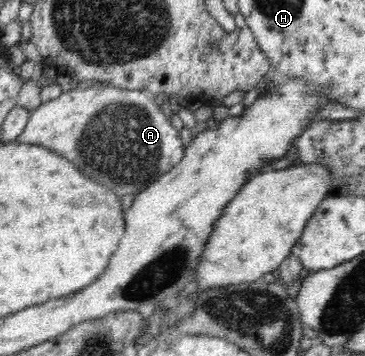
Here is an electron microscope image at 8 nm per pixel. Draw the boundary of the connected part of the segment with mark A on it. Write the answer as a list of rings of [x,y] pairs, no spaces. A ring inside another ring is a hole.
[[[94,85],[86,89],[74,89],[59,97],[43,102],[34,109],[16,141],[32,146],[43,146],[57,152],[71,163],[79,163],[79,171],[97,183],[103,183],[121,199],[125,195],[137,195],[151,186],[159,177],[168,173],[184,157],[179,131],[161,112],[155,95],[147,89],[121,89],[109,85]]]

